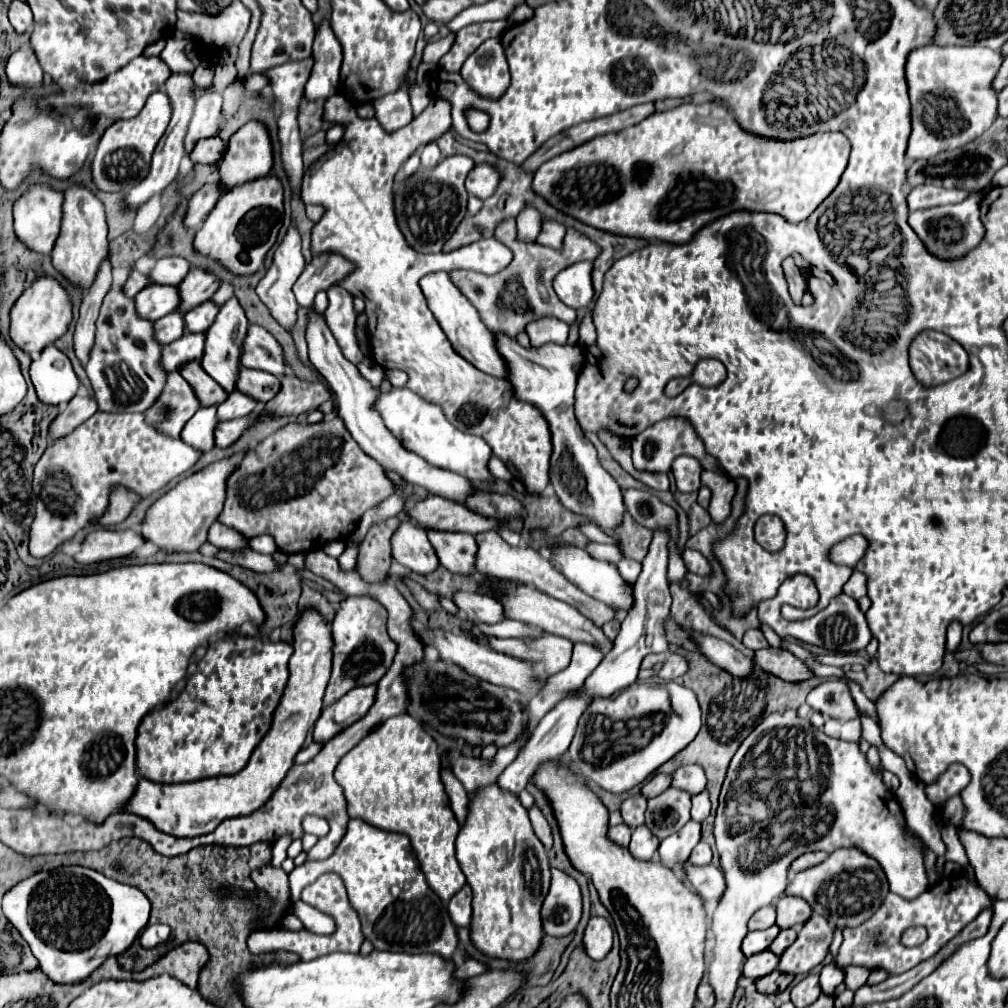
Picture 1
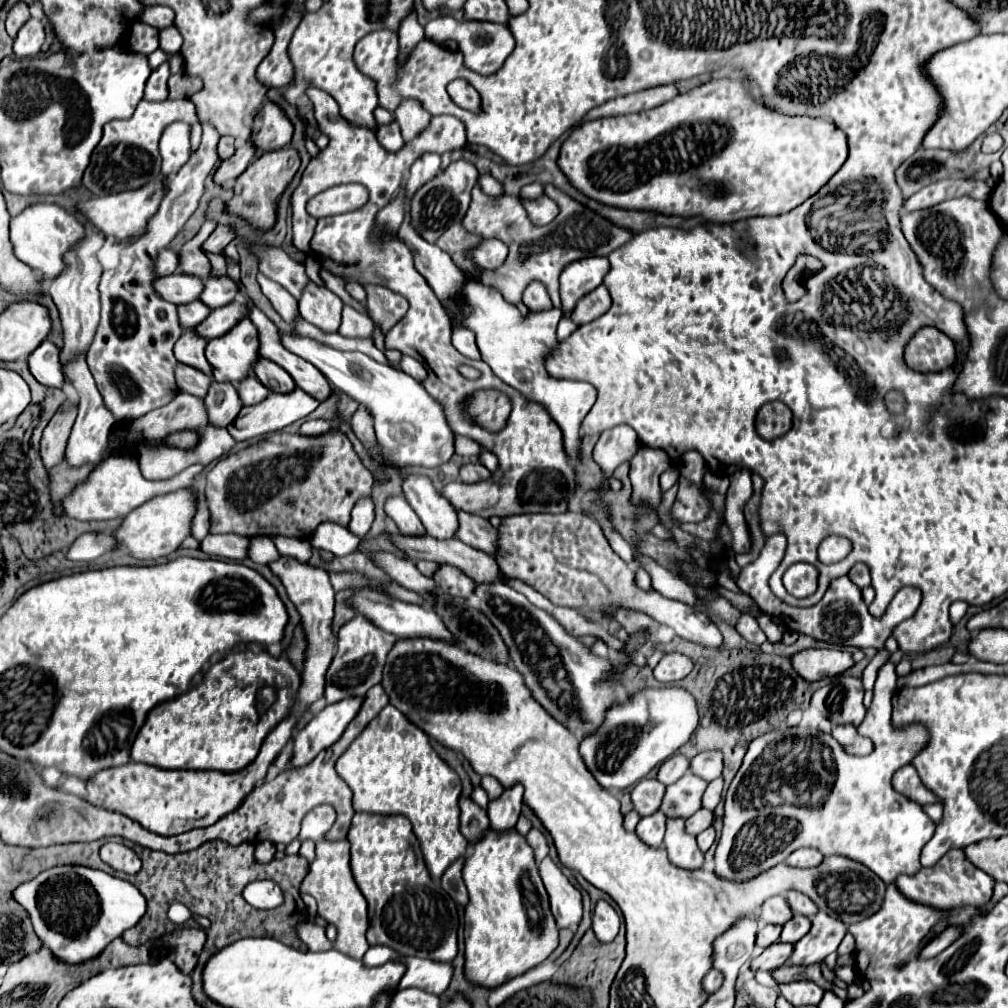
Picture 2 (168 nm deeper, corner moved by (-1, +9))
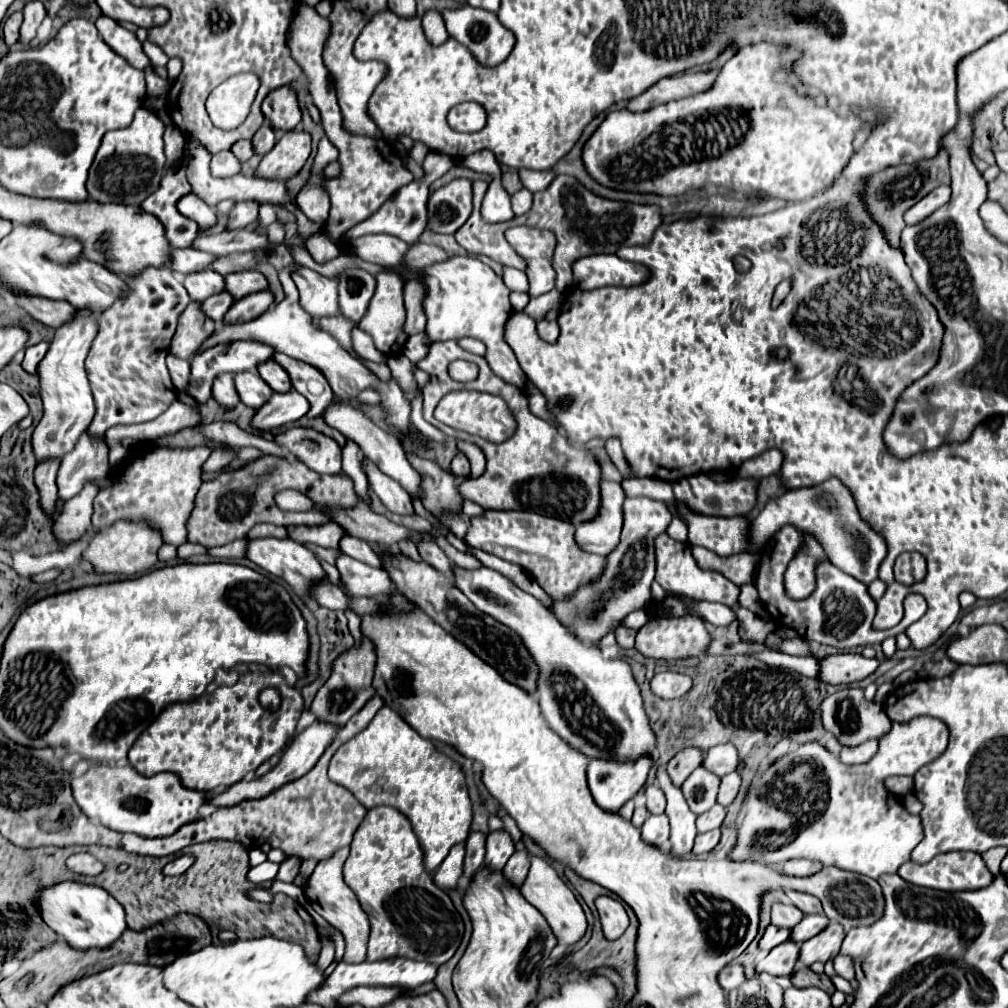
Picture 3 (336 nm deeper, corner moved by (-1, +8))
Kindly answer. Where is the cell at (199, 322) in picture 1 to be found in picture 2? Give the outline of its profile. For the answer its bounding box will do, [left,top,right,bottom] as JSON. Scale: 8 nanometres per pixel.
[201,274,239,310]

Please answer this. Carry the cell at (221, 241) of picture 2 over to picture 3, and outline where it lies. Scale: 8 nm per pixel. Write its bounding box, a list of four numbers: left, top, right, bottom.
[227,201,259,229]

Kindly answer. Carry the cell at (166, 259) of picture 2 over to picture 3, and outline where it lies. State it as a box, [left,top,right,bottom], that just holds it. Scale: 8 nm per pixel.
[171,249,215,275]

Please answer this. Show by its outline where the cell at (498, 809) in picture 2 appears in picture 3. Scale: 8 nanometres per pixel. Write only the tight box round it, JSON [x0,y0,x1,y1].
[485,829,515,869]

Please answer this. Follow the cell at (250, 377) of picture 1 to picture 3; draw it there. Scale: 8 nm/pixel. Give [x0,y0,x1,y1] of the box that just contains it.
[257,359,293,393]

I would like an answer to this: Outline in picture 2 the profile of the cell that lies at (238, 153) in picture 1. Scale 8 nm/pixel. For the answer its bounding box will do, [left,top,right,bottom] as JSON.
[251,102,293,152]

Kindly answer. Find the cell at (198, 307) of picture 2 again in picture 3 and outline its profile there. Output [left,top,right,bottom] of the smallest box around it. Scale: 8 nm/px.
[201,293,233,323]

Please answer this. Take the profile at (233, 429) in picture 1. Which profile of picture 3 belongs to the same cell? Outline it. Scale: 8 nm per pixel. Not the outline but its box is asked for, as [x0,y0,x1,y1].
[251,393,309,431]

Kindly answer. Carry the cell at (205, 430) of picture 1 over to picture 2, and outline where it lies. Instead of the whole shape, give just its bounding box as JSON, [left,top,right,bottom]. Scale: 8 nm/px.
[205,382,243,426]

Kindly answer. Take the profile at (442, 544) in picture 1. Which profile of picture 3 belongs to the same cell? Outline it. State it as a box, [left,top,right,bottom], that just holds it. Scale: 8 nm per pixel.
[325,401,421,499]

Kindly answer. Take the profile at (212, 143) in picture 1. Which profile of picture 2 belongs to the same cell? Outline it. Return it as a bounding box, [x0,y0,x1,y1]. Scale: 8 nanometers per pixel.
[217,136,235,160]

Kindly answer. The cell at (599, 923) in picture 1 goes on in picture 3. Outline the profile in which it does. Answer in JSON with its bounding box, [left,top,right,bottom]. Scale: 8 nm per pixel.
[595,897,629,939]

